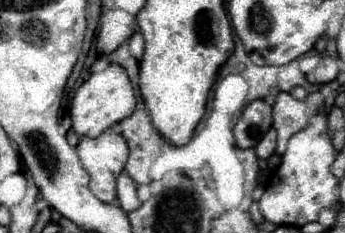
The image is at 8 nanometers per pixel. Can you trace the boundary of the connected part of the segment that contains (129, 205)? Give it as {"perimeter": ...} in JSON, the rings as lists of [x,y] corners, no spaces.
{"perimeter":[[[122,172],[116,178],[116,196],[118,196],[118,204],[124,212],[132,212],[140,206],[140,200],[136,196],[136,184],[126,172]]]}

